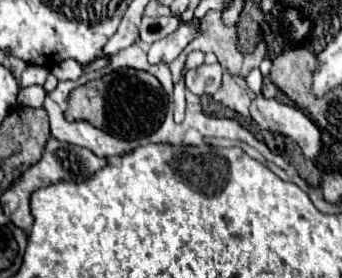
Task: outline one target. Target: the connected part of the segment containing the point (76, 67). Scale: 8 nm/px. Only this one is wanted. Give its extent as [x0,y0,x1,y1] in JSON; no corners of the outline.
[50,59,86,81]

